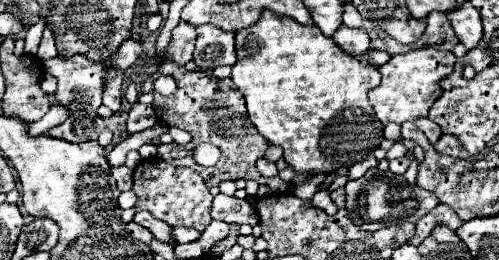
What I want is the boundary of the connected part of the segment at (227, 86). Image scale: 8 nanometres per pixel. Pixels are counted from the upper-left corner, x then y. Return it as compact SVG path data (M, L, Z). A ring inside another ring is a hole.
M166 61L166 63L160 63L158 71L154 75L150 75L148 81L144 81L142 91L146 91L146 93L154 91L154 81L160 75L172 75L176 79L176 85L178 85L176 93L168 95L168 97L164 97L160 93L154 93L154 109L156 109L156 115L158 115L160 123L166 125L166 127L186 129L192 135L192 141L186 145L186 149L190 153L202 141L208 141L208 143L216 145L222 151L222 157L220 157L220 161L214 167L202 167L202 165L198 165L192 159L192 155L186 155L184 159L172 159L170 149L166 149L166 145L160 145L158 147L158 155L166 163L172 163L176 167L190 167L190 169L194 169L196 173L202 175L202 179L206 181L208 187L220 185L226 179L232 179L232 181L244 179L246 181L258 181L259 184L266 184L275 193L286 193L288 191L288 183L283 181L278 175L271 179L266 179L258 173L256 161L260 157L264 157L264 151L268 149L268 141L258 133L258 129L248 119L244 97L238 91L238 87L234 85L232 79L216 79L216 77L204 73L204 71L186 71L184 67L180 67L180 65L172 63L172 61ZM208 95L216 95L216 109L222 109L222 113L208 113L208 111L212 111L212 103L210 103Z

